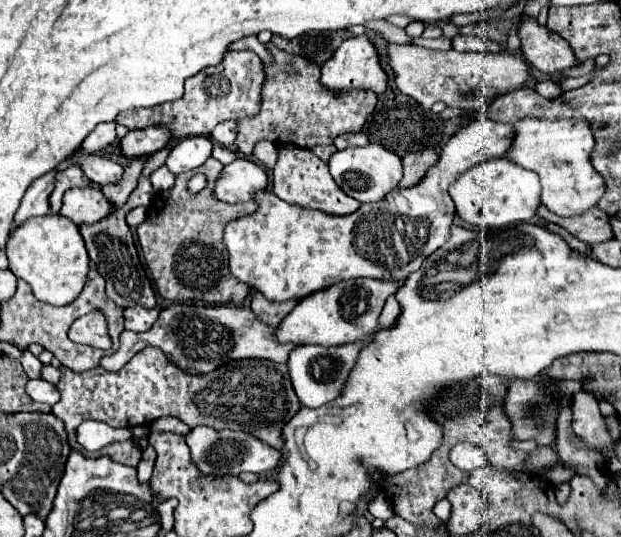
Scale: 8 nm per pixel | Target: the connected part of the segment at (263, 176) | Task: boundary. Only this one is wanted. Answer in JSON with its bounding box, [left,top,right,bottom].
[213,159,267,203]

